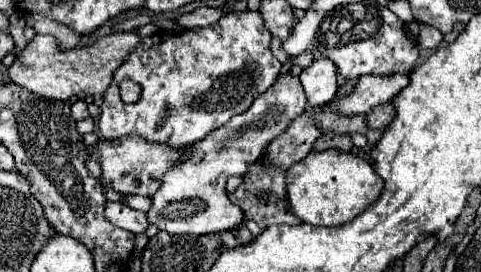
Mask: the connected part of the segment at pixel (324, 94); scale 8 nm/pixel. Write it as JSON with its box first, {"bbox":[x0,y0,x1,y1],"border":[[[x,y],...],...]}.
{"bbox":[300,58,338,108],"border":[[[328,58],[314,60],[308,68],[302,70],[300,82],[304,86],[308,104],[312,108],[328,104],[338,90],[338,78],[336,78],[334,62]]]}

